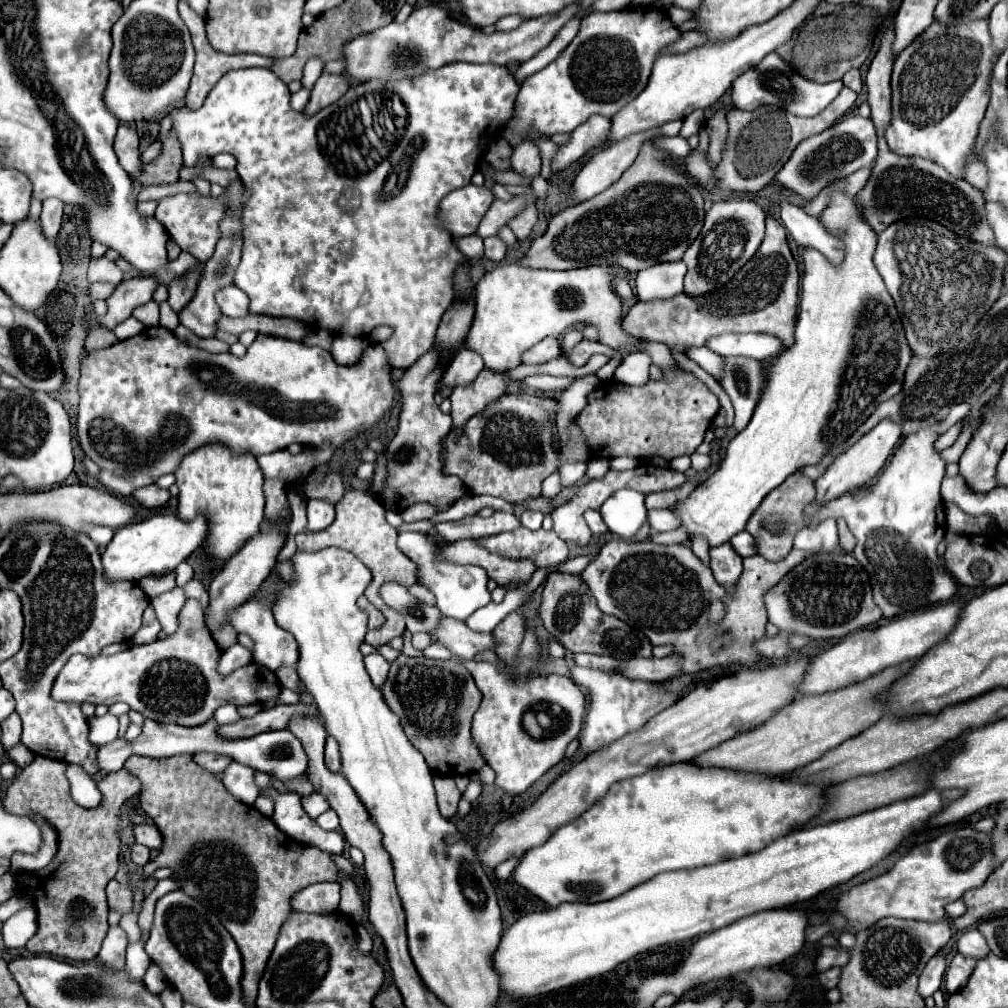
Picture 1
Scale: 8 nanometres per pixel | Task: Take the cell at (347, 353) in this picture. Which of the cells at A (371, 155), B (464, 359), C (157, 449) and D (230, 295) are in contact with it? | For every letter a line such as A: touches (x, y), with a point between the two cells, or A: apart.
A: touches (351, 335)
B: apart
C: touches (348, 364)
D: apart

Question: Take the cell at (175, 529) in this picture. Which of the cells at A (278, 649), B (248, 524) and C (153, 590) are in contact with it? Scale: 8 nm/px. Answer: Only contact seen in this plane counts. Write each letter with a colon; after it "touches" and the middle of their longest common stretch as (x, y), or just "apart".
A: apart
B: touches (194, 518)
C: touches (155, 575)

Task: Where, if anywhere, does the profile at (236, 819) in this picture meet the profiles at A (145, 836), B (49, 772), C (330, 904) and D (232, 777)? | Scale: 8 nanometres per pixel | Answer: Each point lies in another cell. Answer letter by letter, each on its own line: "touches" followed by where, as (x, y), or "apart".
A: touches (161, 834)
B: touches (135, 776)
C: touches (308, 886)
D: touches (233, 795)

